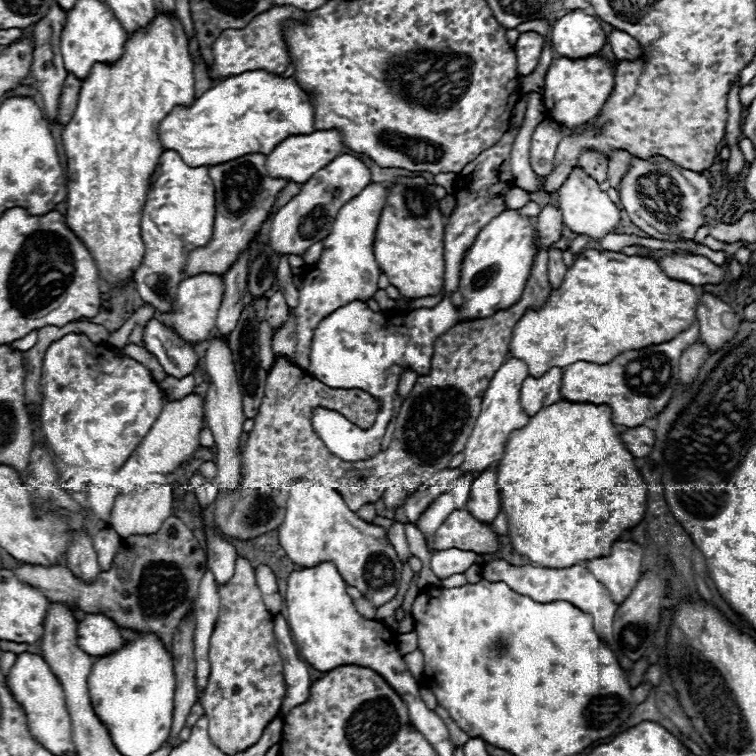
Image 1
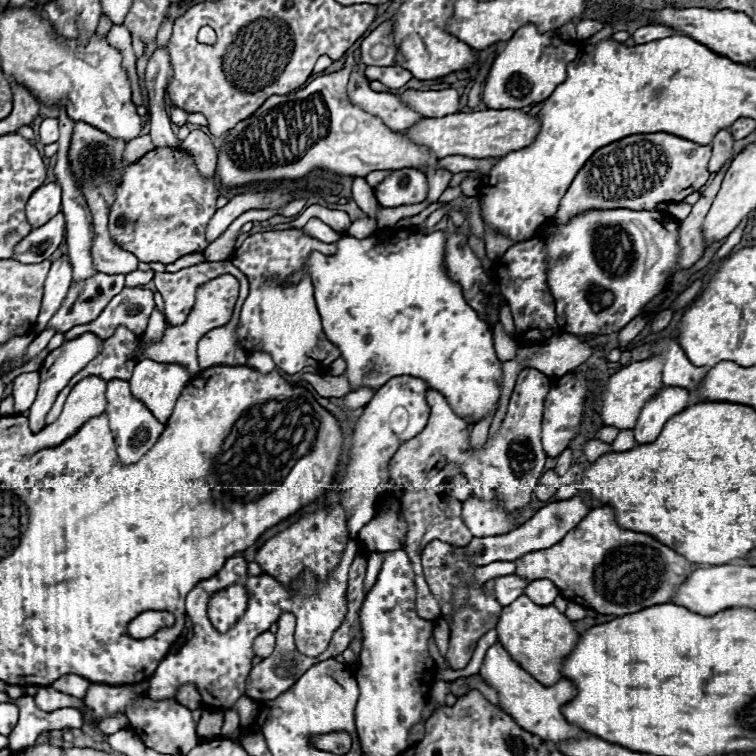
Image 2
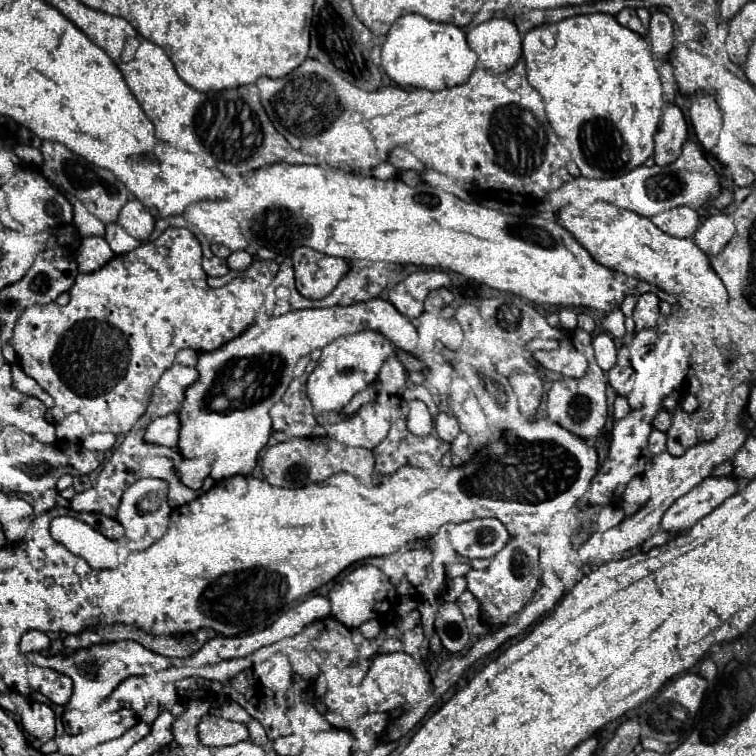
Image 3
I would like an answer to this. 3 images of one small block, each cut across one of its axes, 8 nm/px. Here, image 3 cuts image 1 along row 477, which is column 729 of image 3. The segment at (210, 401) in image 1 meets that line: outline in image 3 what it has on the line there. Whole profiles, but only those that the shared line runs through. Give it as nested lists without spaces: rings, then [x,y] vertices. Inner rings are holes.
[[[726,214],[710,216],[694,234],[696,246],[708,256],[716,256],[734,236],[734,220]]]

